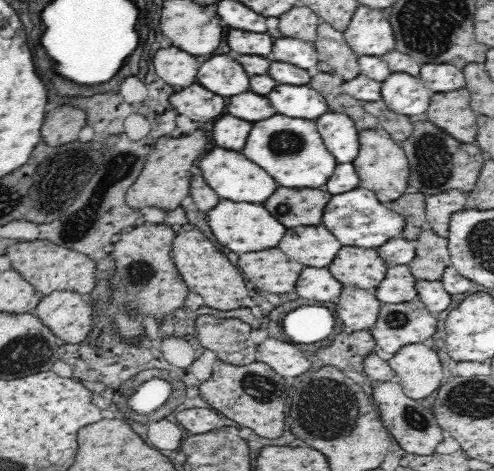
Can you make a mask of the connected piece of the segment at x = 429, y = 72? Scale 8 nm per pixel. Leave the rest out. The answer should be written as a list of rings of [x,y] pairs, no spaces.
[[[451,63],[422,65],[420,77],[433,93],[446,93],[446,91],[462,89],[465,85],[463,71],[459,67],[454,67]]]

